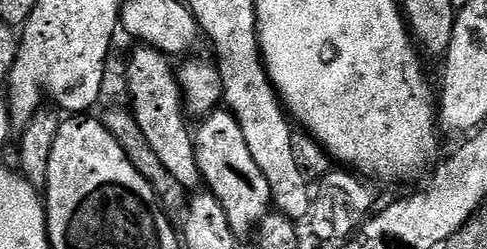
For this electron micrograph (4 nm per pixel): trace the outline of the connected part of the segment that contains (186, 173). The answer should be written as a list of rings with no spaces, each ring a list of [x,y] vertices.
[[[140,44],[135,48],[137,50],[128,62],[128,94],[132,97],[130,109],[136,115],[138,128],[142,128],[142,136],[146,136],[150,148],[154,148],[154,153],[170,171],[170,176],[174,176],[174,180],[178,180],[185,191],[195,191],[202,182],[196,155],[196,139],[190,126],[188,130],[189,119],[186,117],[177,71],[174,66],[172,70],[168,63],[171,62],[169,55],[153,46]]]

